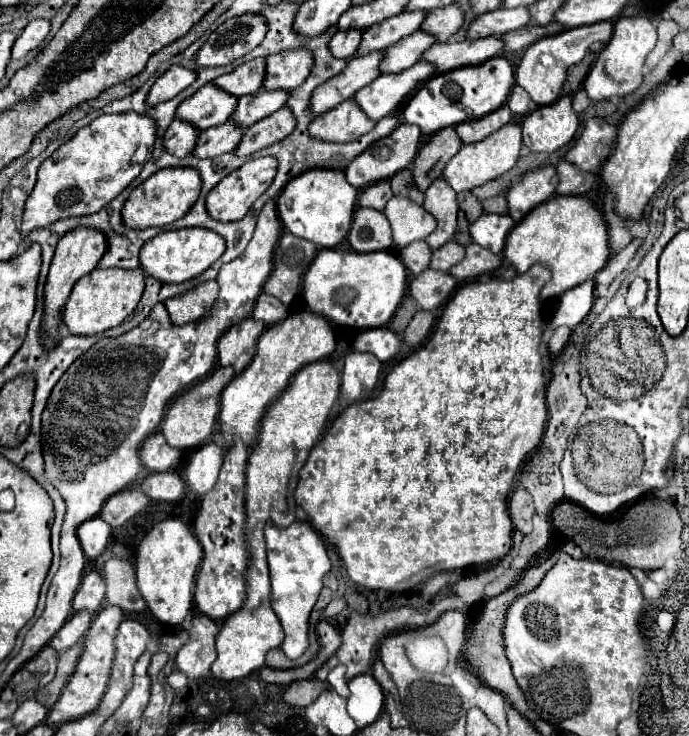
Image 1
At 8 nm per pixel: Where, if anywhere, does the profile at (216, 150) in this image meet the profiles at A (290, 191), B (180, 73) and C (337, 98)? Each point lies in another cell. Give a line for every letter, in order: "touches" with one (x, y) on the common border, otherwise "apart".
A: apart
B: apart
C: apart

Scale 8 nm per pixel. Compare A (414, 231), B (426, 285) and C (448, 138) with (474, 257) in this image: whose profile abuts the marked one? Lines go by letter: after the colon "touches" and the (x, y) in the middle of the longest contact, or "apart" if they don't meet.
A: apart
B: touches (453, 277)
C: apart

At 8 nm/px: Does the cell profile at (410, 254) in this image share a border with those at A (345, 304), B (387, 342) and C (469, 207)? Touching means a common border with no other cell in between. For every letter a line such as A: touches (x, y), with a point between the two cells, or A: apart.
A: touches (403, 264)
B: apart
C: apart

